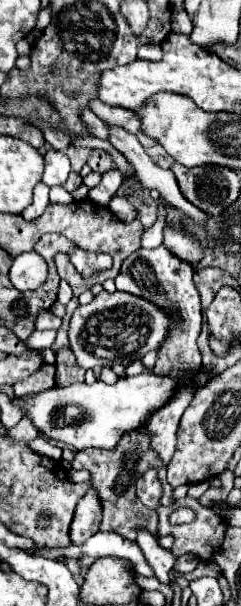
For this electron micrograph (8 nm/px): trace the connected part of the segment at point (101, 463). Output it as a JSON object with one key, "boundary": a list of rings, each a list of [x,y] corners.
{"boundary":[[[147,422],[141,424],[139,428],[127,432],[117,448],[113,450],[101,450],[101,448],[89,448],[89,450],[81,450],[77,452],[75,460],[73,460],[73,468],[85,468],[91,472],[93,480],[91,486],[97,488],[99,496],[101,496],[101,504],[103,504],[103,522],[101,522],[101,530],[111,530],[117,532],[129,540],[135,540],[139,534],[139,528],[145,528],[149,534],[159,536],[157,530],[157,512],[147,512],[147,508],[141,504],[137,492],[135,492],[135,482],[139,480],[139,476],[143,472],[147,472],[149,468],[159,466],[159,456],[157,452],[151,448],[149,444],[149,432],[147,432]]]}

